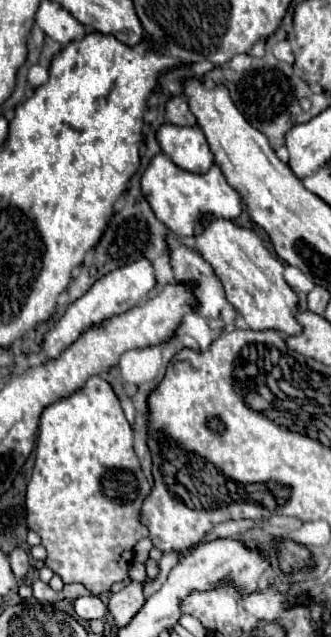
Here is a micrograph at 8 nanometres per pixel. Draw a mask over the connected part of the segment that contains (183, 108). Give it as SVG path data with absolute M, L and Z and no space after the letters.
M173 97L165 105L165 119L175 125L197 125L193 113L189 111L189 105L183 97Z

